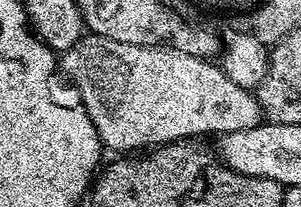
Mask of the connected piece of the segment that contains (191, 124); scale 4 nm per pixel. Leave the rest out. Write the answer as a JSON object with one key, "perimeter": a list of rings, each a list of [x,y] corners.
{"perimeter":[[[85,34],[83,39],[70,49],[66,49],[58,59],[58,67],[70,82],[76,86],[76,91],[80,94],[79,102],[82,104],[84,111],[90,117],[90,121],[94,121],[94,129],[98,129],[98,137],[101,144],[105,148],[108,147],[112,151],[120,151],[116,153],[134,153],[138,147],[140,149],[149,148],[151,145],[163,145],[166,143],[175,143],[178,139],[190,139],[193,137],[208,137],[204,135],[212,135],[219,137],[226,133],[234,133],[238,129],[250,129],[256,127],[262,122],[262,108],[260,102],[256,100],[255,94],[249,88],[242,85],[234,85],[234,81],[230,81],[230,77],[226,77],[223,66],[217,65],[215,62],[199,59],[190,53],[182,53],[175,51],[172,46],[165,45],[163,47],[143,47],[142,45],[126,45],[122,41],[114,41],[110,37],[102,37],[101,35]]]}

